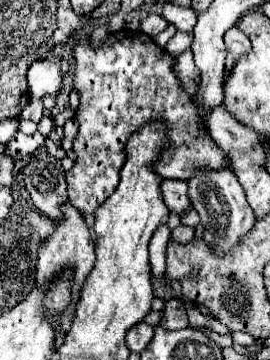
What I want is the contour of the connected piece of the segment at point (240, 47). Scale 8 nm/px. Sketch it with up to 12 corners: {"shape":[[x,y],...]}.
{"shape":[[235,26],[225,34],[225,74],[251,52],[249,38]]}

